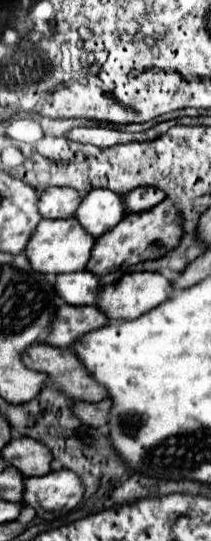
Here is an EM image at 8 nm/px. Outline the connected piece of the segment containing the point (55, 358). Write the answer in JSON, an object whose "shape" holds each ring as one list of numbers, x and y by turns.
{"shape":[[33,344,23,354,23,362,31,370,47,374,73,400,101,402,109,398,105,386,91,376,91,372,77,358,73,348]]}

